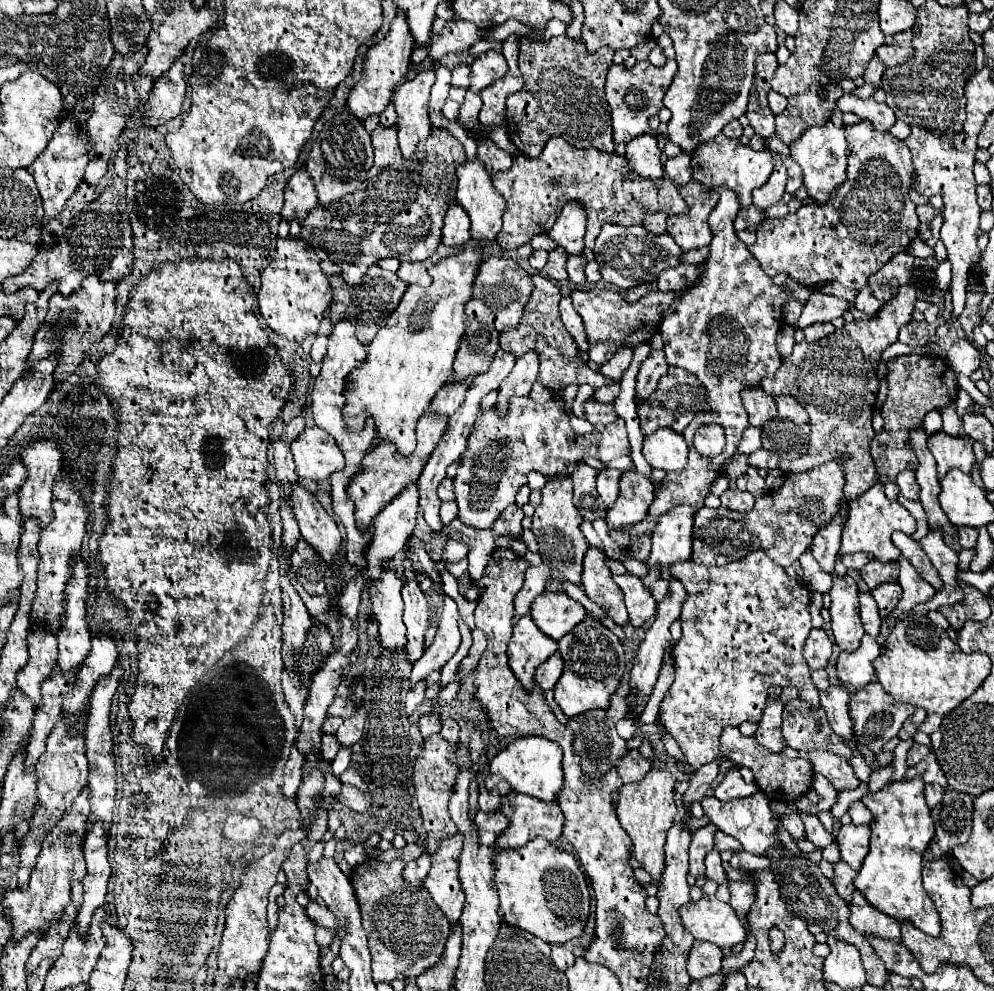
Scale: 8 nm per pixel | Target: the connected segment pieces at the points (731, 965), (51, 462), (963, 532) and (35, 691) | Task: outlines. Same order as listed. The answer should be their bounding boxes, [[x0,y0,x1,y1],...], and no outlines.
[[721,934,755,974],[19,440,61,528],[957,526,977,548],[17,628,57,706]]

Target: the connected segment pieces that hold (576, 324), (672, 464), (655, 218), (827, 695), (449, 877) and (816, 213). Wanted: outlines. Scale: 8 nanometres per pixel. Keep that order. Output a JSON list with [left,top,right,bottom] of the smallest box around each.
[[559,298,587,350],[643,428,687,472],[643,214,667,234],[821,686,855,742],[423,834,465,924],[747,120,919,290]]

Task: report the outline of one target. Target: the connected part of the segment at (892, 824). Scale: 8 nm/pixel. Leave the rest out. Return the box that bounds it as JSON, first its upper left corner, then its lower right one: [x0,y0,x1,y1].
[855,776,941,936]

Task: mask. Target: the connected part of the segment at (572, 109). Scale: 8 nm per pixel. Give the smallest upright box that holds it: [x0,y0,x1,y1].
[507,36,615,158]

